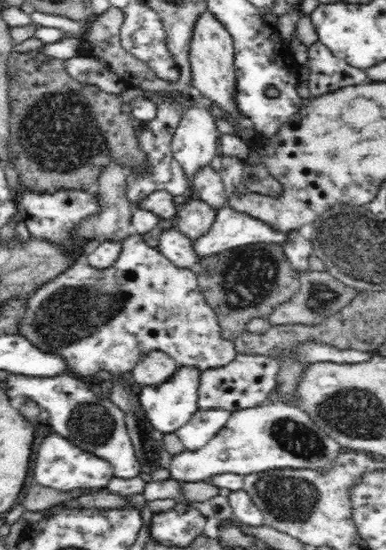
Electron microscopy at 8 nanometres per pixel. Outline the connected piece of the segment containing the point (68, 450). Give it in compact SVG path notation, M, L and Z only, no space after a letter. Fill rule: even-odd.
M54 432L43 438L41 446L37 450L37 456L35 456L35 466L33 466L33 473L30 478L39 485L59 491L79 488L94 488L97 490L106 488L113 475L111 466L105 460L78 448L69 439Z

